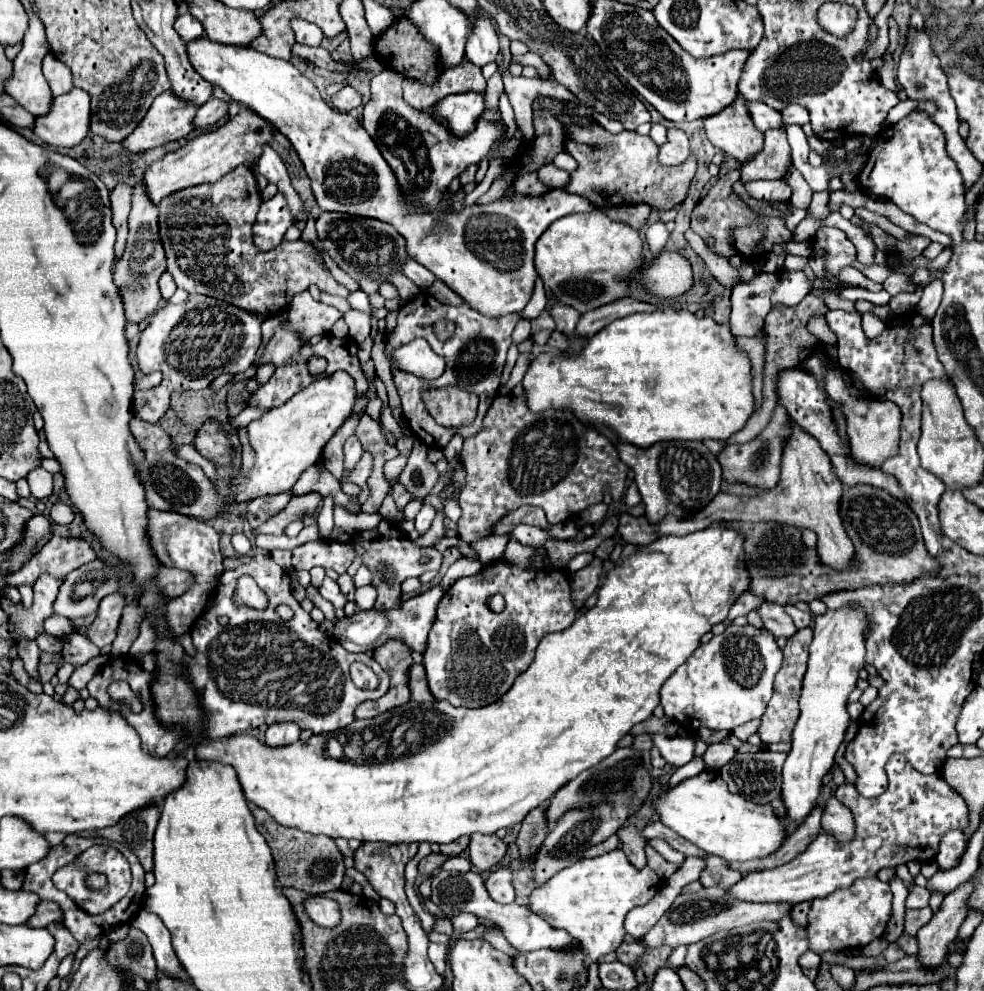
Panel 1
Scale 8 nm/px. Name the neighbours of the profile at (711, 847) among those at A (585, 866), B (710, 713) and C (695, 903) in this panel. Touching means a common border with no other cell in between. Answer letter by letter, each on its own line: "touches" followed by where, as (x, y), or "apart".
A: apart
B: apart
C: apart

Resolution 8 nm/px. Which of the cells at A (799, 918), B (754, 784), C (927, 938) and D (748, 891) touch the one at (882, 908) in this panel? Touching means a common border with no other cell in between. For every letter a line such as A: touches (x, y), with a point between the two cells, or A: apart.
A: touches (807, 914)
B: apart
C: apart
D: touches (843, 888)

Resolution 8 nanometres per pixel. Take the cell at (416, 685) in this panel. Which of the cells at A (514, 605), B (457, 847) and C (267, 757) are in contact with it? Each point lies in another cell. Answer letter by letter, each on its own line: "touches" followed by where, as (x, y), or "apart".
A: touches (428, 683)
B: apart
C: touches (422, 702)

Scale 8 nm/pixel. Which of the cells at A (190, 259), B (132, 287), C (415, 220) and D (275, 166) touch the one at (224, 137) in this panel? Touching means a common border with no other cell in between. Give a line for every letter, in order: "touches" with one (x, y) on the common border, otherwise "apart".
A: touches (202, 183)
B: touches (146, 194)
C: touches (259, 116)
D: touches (261, 149)

